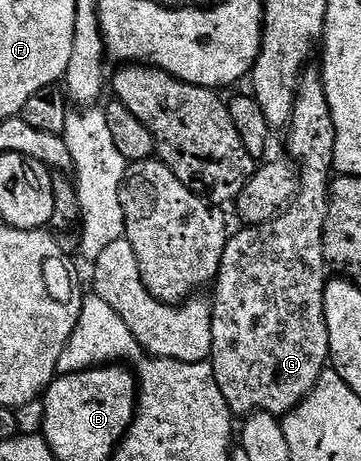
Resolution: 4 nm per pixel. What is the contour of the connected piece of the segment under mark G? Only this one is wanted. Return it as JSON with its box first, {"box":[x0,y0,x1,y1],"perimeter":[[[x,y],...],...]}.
{"box":[209,75,337,418],"perimeter":[[[307,75],[303,79],[302,87],[298,91],[298,102],[294,107],[294,114],[288,125],[290,131],[290,153],[289,159],[296,162],[296,167],[300,173],[298,182],[298,197],[295,198],[293,206],[280,218],[276,218],[270,224],[255,224],[253,226],[243,227],[243,232],[235,231],[230,237],[224,250],[222,266],[218,271],[218,279],[214,296],[212,295],[212,354],[209,363],[214,365],[216,380],[220,390],[224,394],[224,400],[227,402],[233,415],[238,418],[245,418],[256,412],[267,412],[279,418],[285,417],[294,411],[301,404],[302,400],[316,386],[316,382],[321,378],[322,373],[327,371],[328,361],[330,358],[330,343],[328,342],[328,326],[324,318],[324,290],[328,283],[328,265],[326,255],[324,254],[324,222],[328,214],[330,205],[330,185],[332,183],[332,173],[335,171],[334,151],[336,150],[337,132],[334,129],[332,110],[329,106],[329,100],[326,97],[326,87],[323,81],[316,75]]]}

